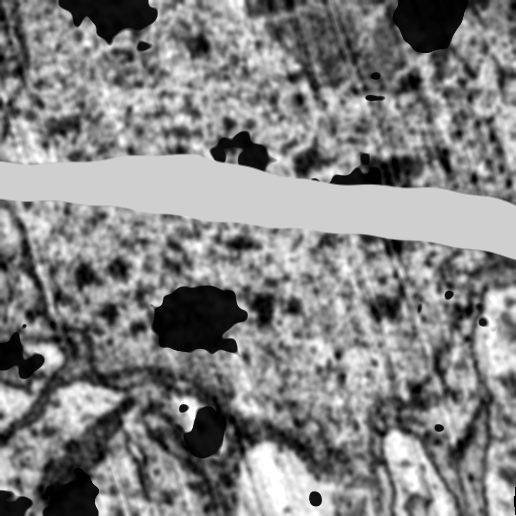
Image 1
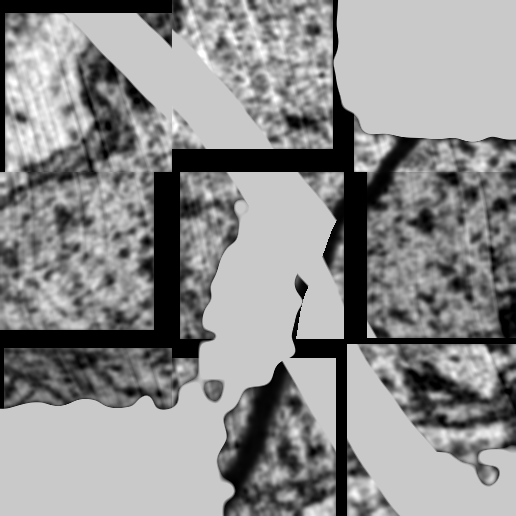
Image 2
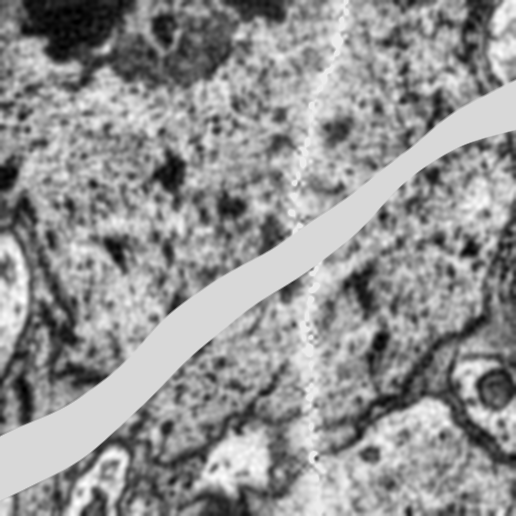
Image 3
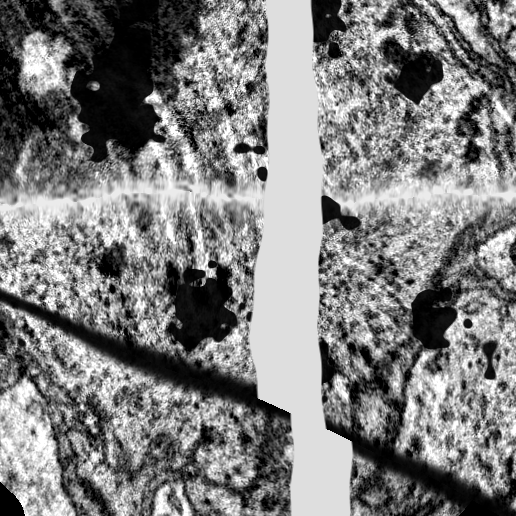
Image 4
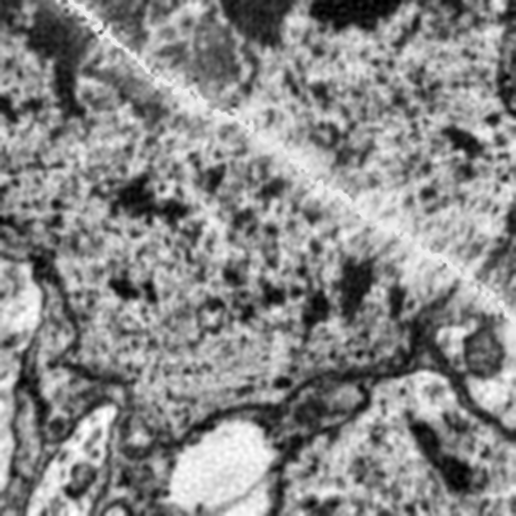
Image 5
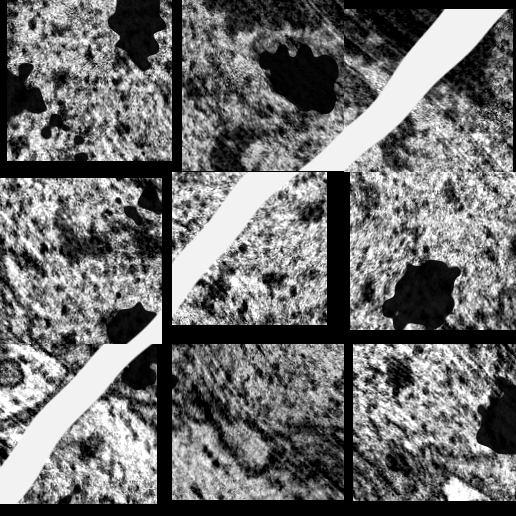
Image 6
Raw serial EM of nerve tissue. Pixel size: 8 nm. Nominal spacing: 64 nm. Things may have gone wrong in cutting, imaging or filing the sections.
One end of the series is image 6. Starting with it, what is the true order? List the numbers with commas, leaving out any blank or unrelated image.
6, 2, 4, 3, 5, 1

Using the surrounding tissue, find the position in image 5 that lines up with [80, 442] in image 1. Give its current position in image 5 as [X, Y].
[432, 433]

